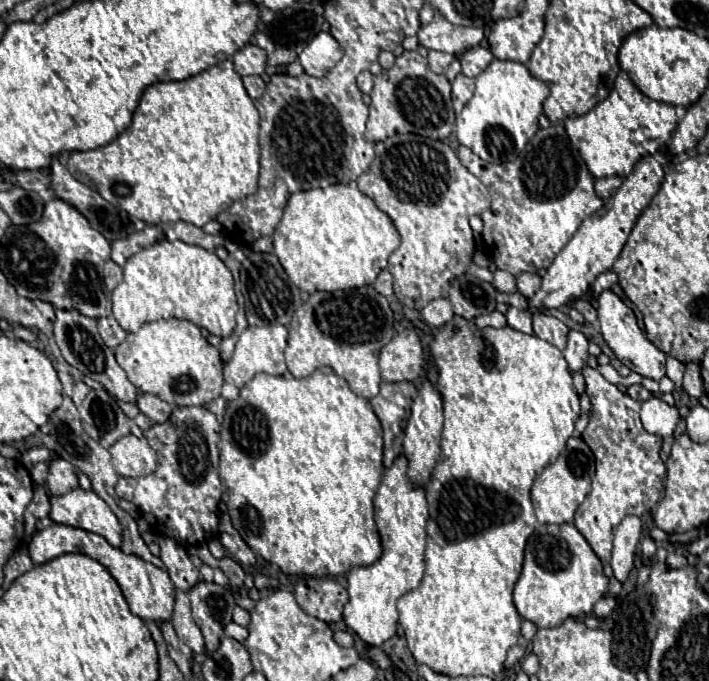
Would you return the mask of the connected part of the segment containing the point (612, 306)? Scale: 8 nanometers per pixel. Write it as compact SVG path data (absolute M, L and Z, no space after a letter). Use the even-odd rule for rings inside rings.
M611 289L601 291L601 295L597 297L597 315L599 315L599 325L601 325L601 335L605 339L605 343L611 347L611 351L615 353L615 357L621 363L633 363L639 375L649 377L659 381L663 377L663 369L665 369L665 353L661 349L657 349L641 331L635 313L621 301L619 295L615 295Z

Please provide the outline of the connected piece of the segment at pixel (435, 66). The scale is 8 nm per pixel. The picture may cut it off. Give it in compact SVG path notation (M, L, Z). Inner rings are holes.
M429 51L427 59L429 59L431 71L435 71L435 73L443 73L443 71L447 69L447 65L451 63L451 57L447 57L447 55L441 53L441 51Z

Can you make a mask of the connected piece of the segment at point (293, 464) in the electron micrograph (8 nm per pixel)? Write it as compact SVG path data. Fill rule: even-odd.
M317 369L305 379L295 379L291 375L255 375L247 387L241 389L241 395L231 401L225 409L223 417L223 427L221 427L221 463L219 463L219 477L227 489L227 509L233 521L233 527L239 531L241 539L265 561L279 565L279 569L287 575L345 575L353 567L367 567L373 565L383 549L381 549L381 539L379 531L373 521L373 497L375 497L375 487L381 483L383 475L383 433L381 433L381 423L377 415L373 413L371 399L355 395L347 381L339 377L333 369Z

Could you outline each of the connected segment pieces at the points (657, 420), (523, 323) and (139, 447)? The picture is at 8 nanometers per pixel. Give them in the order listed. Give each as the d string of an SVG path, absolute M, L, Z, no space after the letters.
M653 397L649 401L643 401L641 421L647 433L659 435L659 437L671 437L679 423L679 409Z
M509 307L507 313L507 323L517 329L517 331L523 331L523 333L533 333L531 329L531 315L527 315L523 309L515 309L515 307Z
M127 435L109 447L113 467L119 477L143 477L155 471L157 453L149 447L147 439Z

